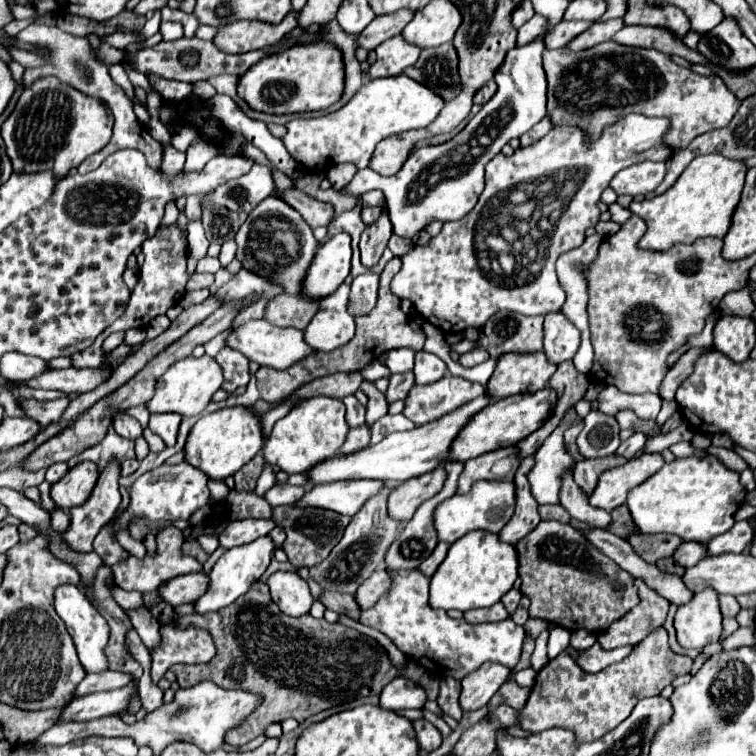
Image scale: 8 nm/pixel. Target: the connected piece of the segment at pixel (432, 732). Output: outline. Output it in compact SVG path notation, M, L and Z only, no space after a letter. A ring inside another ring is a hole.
M415 720L413 726L415 726L415 732L417 732L417 742L419 742L421 750L433 752L433 750L437 750L441 746L443 736L441 736L441 732L431 722Z

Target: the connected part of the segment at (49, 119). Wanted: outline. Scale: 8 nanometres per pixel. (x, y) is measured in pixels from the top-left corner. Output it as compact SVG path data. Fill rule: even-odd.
M41 78L23 90L13 114L1 128L1 136L15 174L49 170L57 178L65 178L71 168L77 168L87 156L99 152L109 142L111 128L113 116L101 100L83 96L55 78Z

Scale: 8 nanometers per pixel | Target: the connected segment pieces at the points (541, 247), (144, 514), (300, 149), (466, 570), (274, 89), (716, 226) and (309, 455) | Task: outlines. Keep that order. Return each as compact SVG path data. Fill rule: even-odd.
M629 114L619 122L607 126L603 136L593 144L585 144L579 128L555 126L539 142L517 148L511 156L497 154L485 168L485 190L475 208L461 220L445 222L441 232L425 246L413 246L401 256L403 268L391 282L391 292L399 298L411 300L415 310L443 332L463 332L469 326L481 328L499 310L511 310L525 316L545 316L561 310L565 292L555 274L555 260L559 254L577 248L585 240L585 230L599 220L597 200L609 186L613 176L633 164L645 160L665 162L671 148L663 144L663 134L669 128L667 118L647 118ZM539 180L539 204L529 222L529 232L517 240L517 270L505 276L497 264L497 252L487 244L487 238L501 236L495 220L497 208L493 200L501 192L511 192L519 184Z
M181 462L177 466L159 466L151 472L145 472L143 476L139 476L131 488L129 488L129 504L125 510L119 512L119 516L111 522L111 528L113 528L113 540L117 542L117 534L121 530L129 530L129 524L131 520L137 520L137 518L149 518L151 522L157 522L157 520L167 520L167 522L175 522L175 520L189 520L197 510L205 508L205 504L209 502L209 490L207 490L207 476L187 464L187 462Z
M405 74L369 80L361 86L361 90L337 112L331 112L321 118L295 118L287 124L287 134L283 138L289 154L307 170L327 170L331 164L353 162L357 168L367 168L375 146L387 136L417 130L429 126L443 108L443 100L417 84Z
M475 530L471 534L465 534L449 548L447 558L441 562L441 566L431 578L429 604L433 608L443 610L455 608L461 612L471 608L493 606L495 602L501 600L503 594L507 594L513 588L517 576L519 576L517 548L513 544L501 542L499 534L495 532Z
M331 42L307 46L291 46L285 52L273 54L251 66L237 84L237 94L249 108L265 114L295 114L325 110L343 94L343 60L341 52Z
M721 154L697 156L667 192L647 200L633 200L629 210L647 224L639 248L663 252L677 244L693 244L699 238L723 238L729 230L731 214L739 204L745 172L747 168L739 160L725 160Z
M315 396L293 406L285 418L275 422L271 436L263 446L263 456L269 464L279 466L287 474L307 472L317 462L337 454L337 448L341 448L347 430L349 426L345 420L345 404L337 398Z

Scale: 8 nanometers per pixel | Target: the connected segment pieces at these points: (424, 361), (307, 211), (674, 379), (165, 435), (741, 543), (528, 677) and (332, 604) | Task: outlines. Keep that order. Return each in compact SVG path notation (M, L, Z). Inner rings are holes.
M425 350L415 352L415 384L429 384L443 378L447 372L447 364Z
M287 190L287 192L279 192L283 200L287 200L297 212L301 212L301 216L307 220L307 224L311 228L317 228L317 226L327 226L331 224L331 220L335 218L335 208L331 204L325 204L325 202L319 202L311 196L307 196L305 192L301 190Z
M711 346L711 348L691 348L691 350L687 350L685 354L681 354L679 360L677 360L675 366L667 372L667 376L665 376L663 384L661 384L661 398L673 400L677 386L693 372L693 364L697 362L697 356L703 356L703 354L709 352L709 350L713 350L713 346Z
M165 412L165 414L161 414L161 416L151 416L149 428L151 428L155 434L159 434L167 446L173 446L175 440L177 440L179 422L181 422L181 416L173 414L173 412Z
M741 520L741 522L735 522L729 532L709 540L707 542L707 554L709 556L719 556L725 552L737 554L737 552L743 552L751 540L753 540L753 528L749 526L747 520Z
M529 667L527 669L516 672L512 678L520 686L531 688L535 683L536 675L537 672L532 667Z
M323 592L321 602L325 604L325 608L335 610L335 612L343 612L347 616L351 616L353 620L359 620L361 608L357 608L357 600L351 594L341 594L341 592Z

